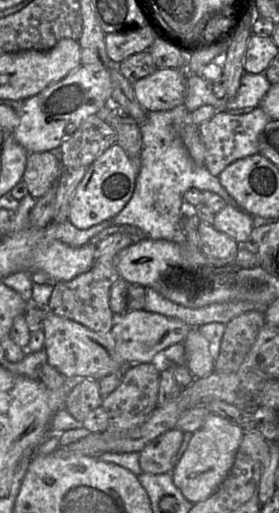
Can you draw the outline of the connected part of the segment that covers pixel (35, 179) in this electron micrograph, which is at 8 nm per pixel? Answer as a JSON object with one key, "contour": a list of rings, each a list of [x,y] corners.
{"contour":[[[52,152],[30,153],[22,180],[29,194],[38,199],[57,183],[61,172],[62,165]]]}

